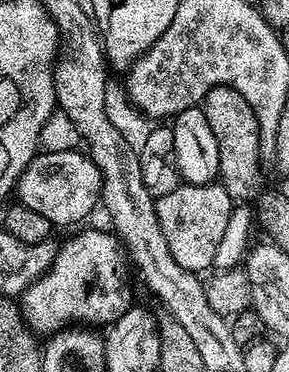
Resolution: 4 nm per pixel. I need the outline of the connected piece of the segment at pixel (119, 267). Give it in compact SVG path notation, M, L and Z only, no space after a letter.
M83 231L73 236L56 250L51 268L23 292L23 316L32 331L50 337L72 324L110 325L133 306L131 283L127 280L128 256L118 235L107 231Z

